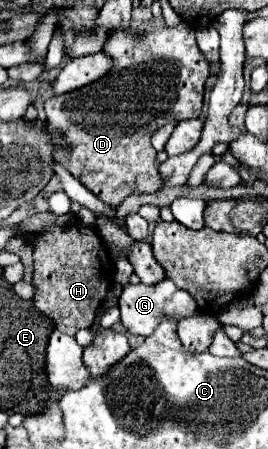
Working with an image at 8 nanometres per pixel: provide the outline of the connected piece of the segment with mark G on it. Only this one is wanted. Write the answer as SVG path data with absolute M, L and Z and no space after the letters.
M164 279L156 285L138 283L138 285L124 287L118 307L122 311L122 325L126 327L126 331L130 331L134 335L142 335L142 337L152 335L164 317L182 319L182 317L192 317L198 313L198 307L196 307L196 301L192 299L192 295L188 291L178 289L170 279Z

